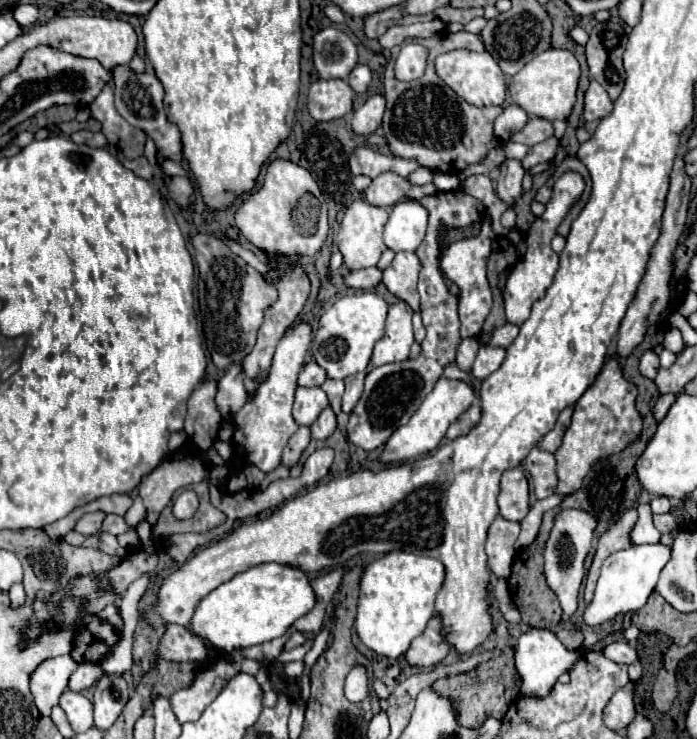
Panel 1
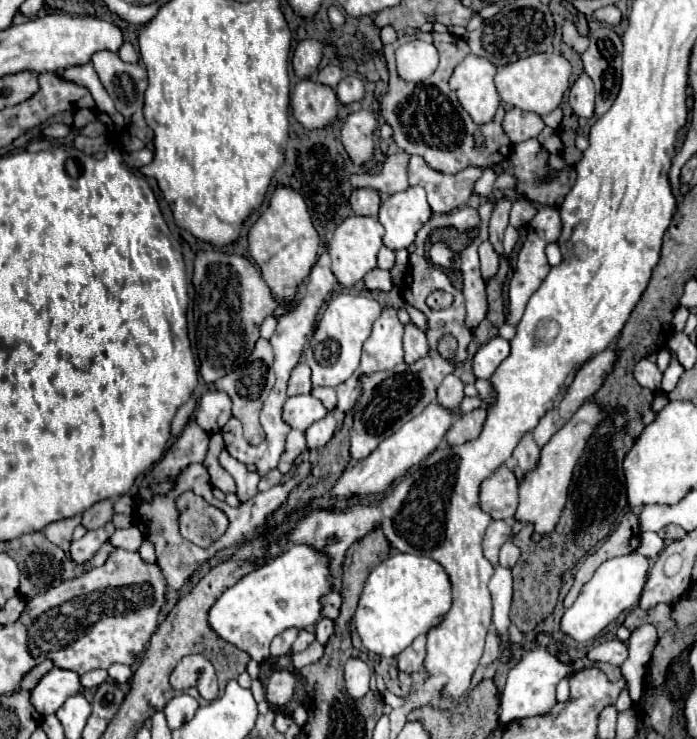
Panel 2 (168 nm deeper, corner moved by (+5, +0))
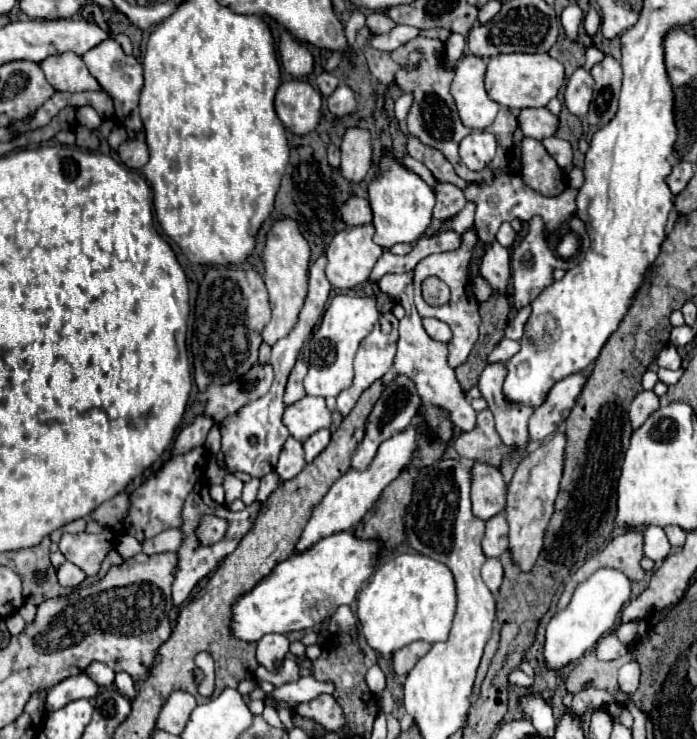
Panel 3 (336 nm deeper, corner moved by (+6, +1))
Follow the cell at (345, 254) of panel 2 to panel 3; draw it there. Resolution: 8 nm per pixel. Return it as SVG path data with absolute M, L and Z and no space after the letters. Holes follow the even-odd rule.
M362 224L362 226L354 226L354 228L344 228L342 232L338 232L332 238L330 246L326 248L326 256L328 256L326 278L330 280L332 286L336 286L340 290L350 290L368 280L376 260L382 254L382 248L378 244L374 244L372 236L374 236L374 226Z

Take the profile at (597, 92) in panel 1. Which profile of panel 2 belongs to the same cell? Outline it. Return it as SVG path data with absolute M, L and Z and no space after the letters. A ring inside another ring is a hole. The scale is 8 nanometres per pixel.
M581 73L575 85L569 91L569 105L577 117L593 117L595 105L595 87L587 73Z

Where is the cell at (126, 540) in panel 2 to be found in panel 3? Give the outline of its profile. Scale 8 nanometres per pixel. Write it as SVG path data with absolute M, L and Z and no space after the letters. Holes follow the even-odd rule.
M122 534L122 536L120 536L120 542L118 542L118 546L116 546L116 550L118 550L124 558L130 558L130 556L142 552L142 542L136 540L136 538L130 536L130 534Z

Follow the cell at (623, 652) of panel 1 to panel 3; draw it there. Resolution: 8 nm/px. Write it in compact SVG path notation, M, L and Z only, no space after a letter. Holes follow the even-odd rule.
M606 634L602 640L596 644L596 656L600 660L616 660L628 654L628 646L624 646L616 634Z

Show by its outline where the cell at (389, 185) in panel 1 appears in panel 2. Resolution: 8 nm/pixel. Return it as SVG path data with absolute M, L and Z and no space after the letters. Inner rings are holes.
M355 189L349 197L349 205L357 215L377 217L381 199L379 199L377 191L373 191L373 189Z

